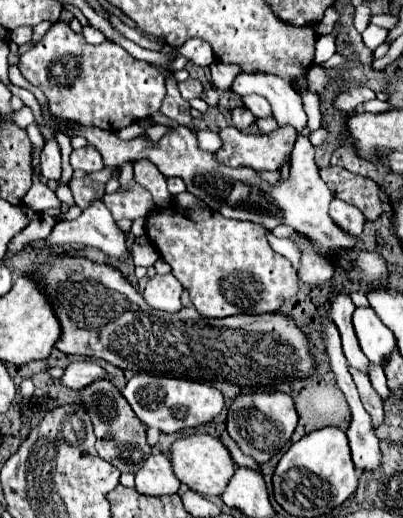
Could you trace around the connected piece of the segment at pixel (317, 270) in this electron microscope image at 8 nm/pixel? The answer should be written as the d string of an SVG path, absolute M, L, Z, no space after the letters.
M76 125L76 135L82 135L92 143L106 167L120 167L126 161L138 161L148 159L152 161L162 175L166 177L180 177L186 183L186 191L196 195L200 201L204 201L210 209L220 211L224 217L240 219L240 221L252 221L260 223L266 229L274 229L282 223L290 225L296 233L306 237L308 249L304 249L302 265L300 265L300 281L306 285L318 285L328 281L332 273L332 255L336 255L340 249L356 247L358 239L344 233L328 215L328 205L334 198L326 183L320 179L318 167L314 163L314 147L308 141L308 137L298 135L298 141L292 151L292 173L288 175L288 181L280 181L276 185L270 185L268 181L262 181L254 169L228 169L226 165L220 165L216 161L214 153L206 153L198 147L196 133L188 127L176 127L168 131L158 143L152 143L148 135L138 135L132 141L122 141L112 131L102 131L96 127L82 127Z

